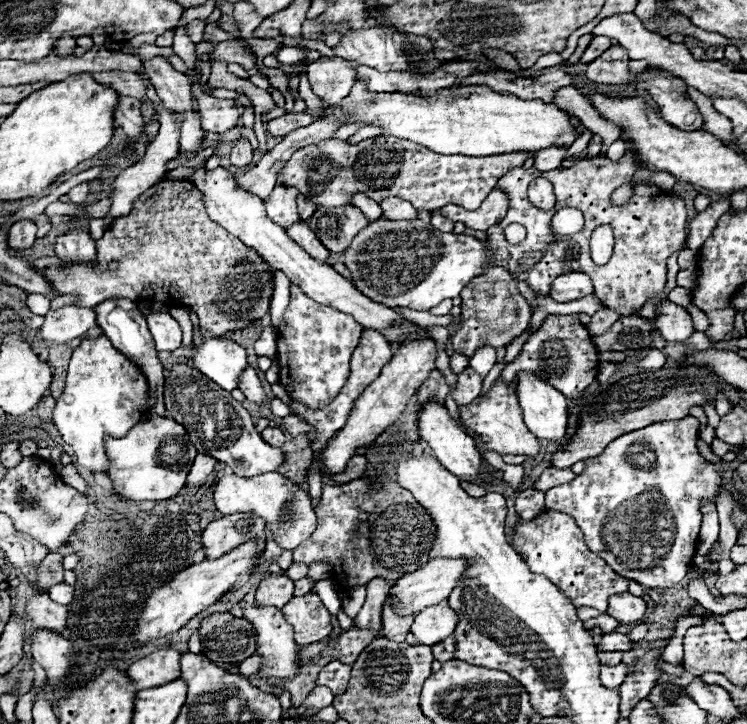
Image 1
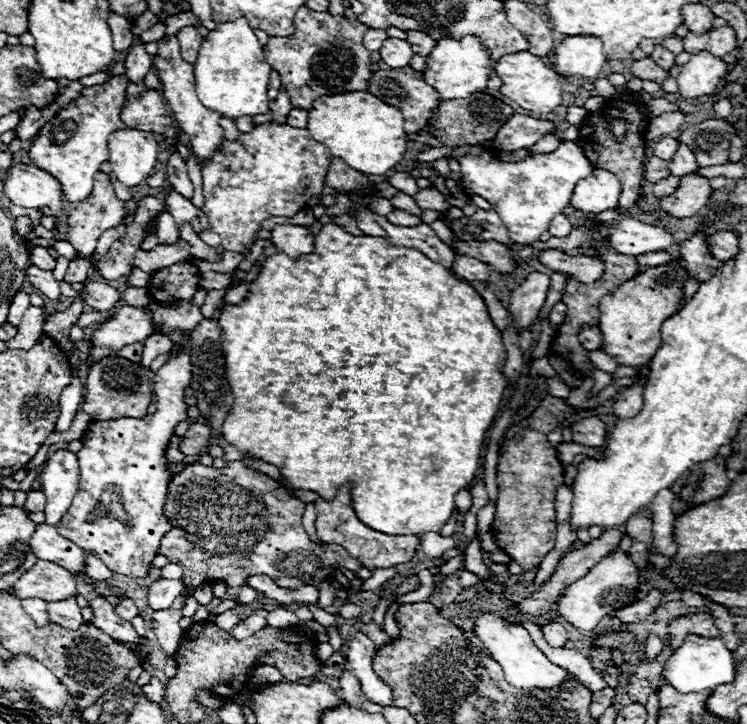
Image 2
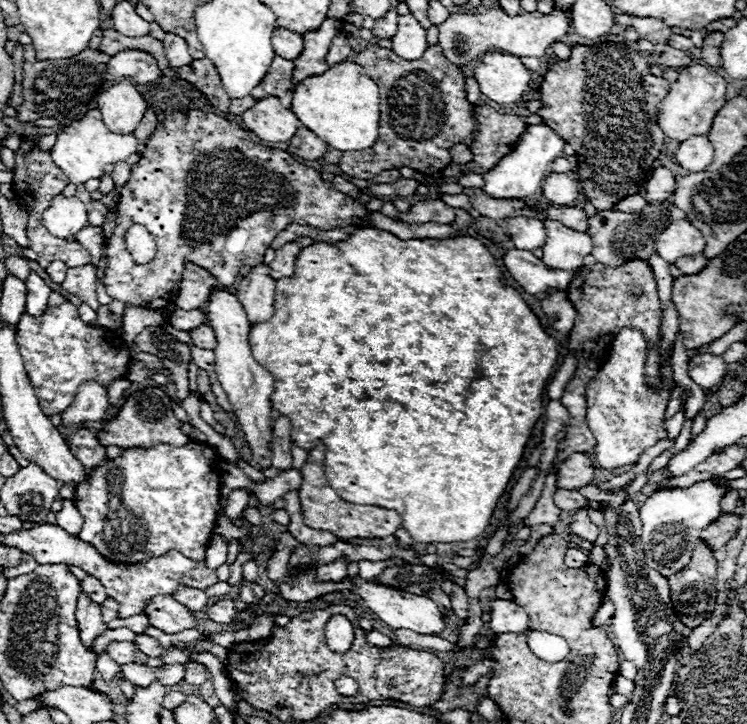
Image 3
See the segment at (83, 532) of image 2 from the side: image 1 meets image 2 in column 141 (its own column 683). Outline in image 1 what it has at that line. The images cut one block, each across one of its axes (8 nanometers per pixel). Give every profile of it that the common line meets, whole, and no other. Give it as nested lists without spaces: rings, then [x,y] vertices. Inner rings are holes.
[[[694,416],[682,420],[664,420],[640,428],[638,432],[628,432],[594,458],[588,458],[584,472],[578,474],[572,482],[554,486],[546,492],[546,508],[564,512],[576,520],[584,532],[588,548],[606,560],[620,576],[642,584],[644,588],[672,588],[676,586],[690,570],[694,546],[698,540],[702,512],[700,506],[704,500],[718,502],[718,494],[724,488],[724,480],[714,464],[708,464],[698,452],[698,426],[700,422]]]

